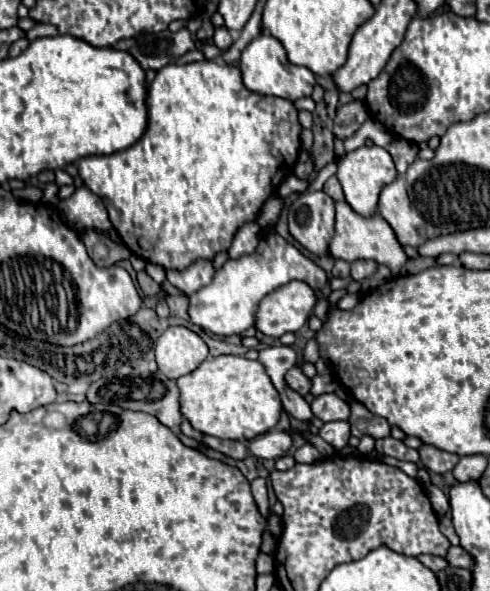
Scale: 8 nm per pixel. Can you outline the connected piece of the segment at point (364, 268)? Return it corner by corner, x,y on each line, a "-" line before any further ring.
357,260
351,264
351,278
353,280
365,280
377,272
375,260

